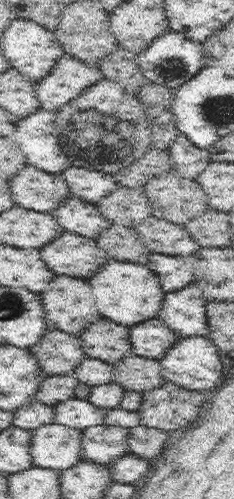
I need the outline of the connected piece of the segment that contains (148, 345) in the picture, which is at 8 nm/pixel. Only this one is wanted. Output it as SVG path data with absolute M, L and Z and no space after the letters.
M159 317L130 327L130 335L135 355L157 361L169 353L179 339Z

